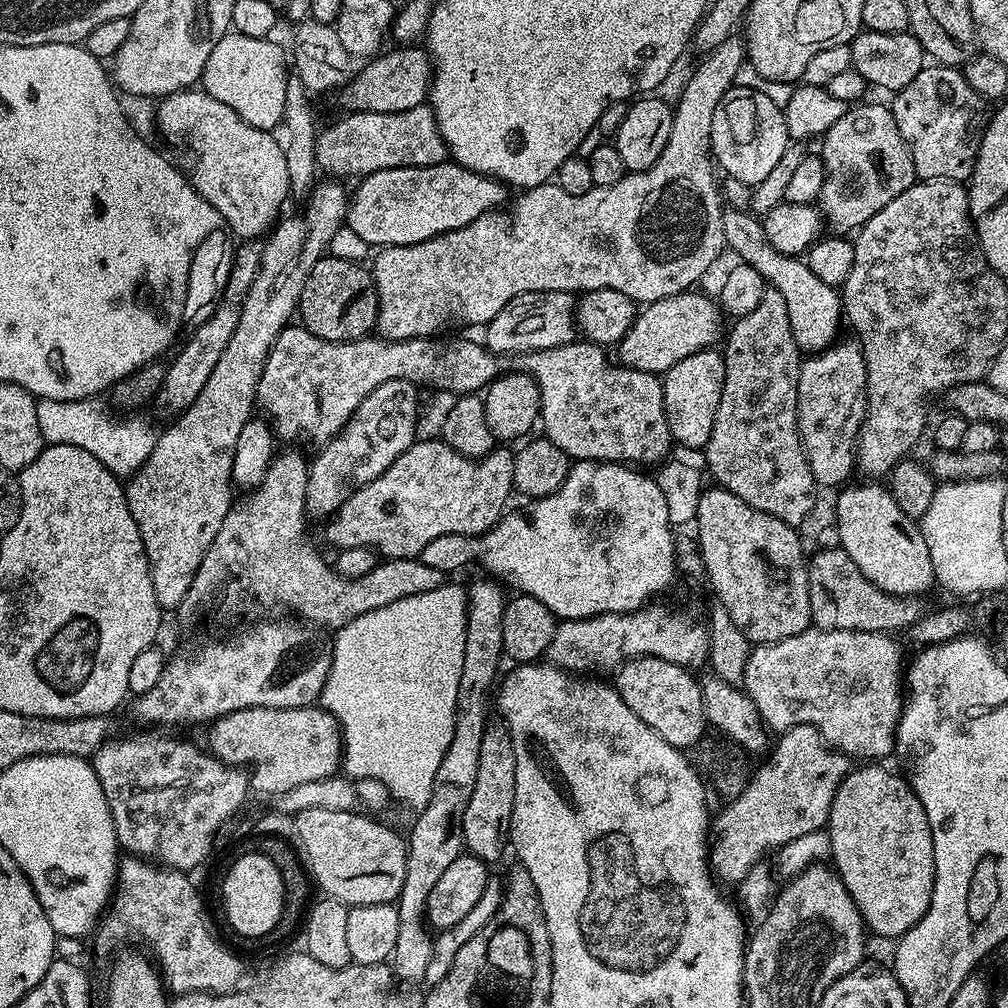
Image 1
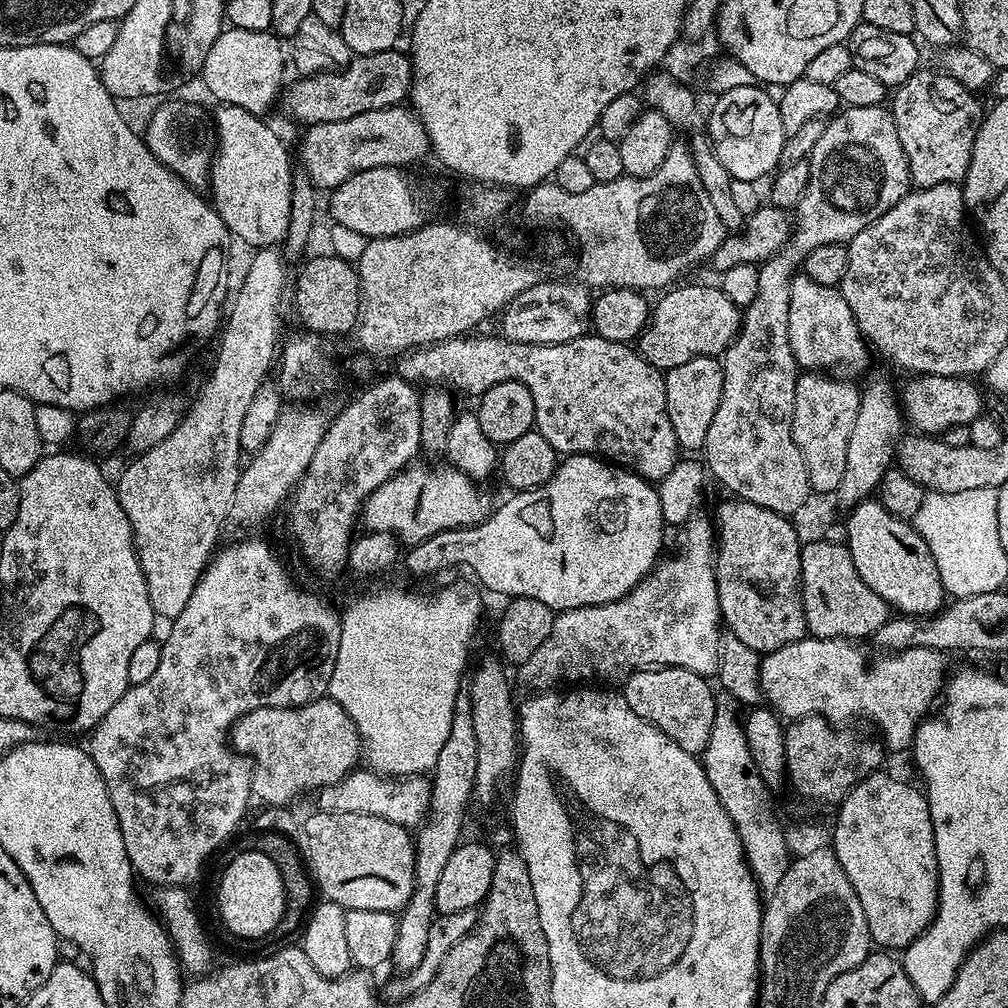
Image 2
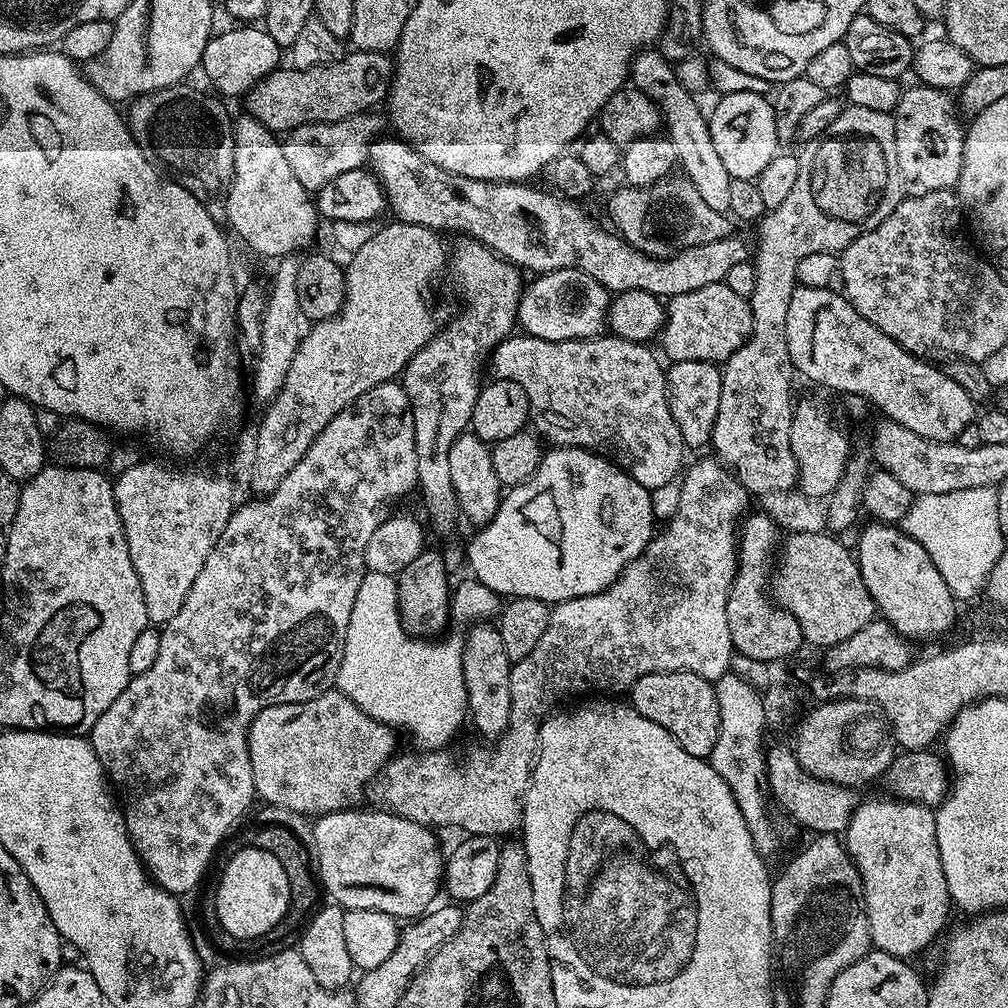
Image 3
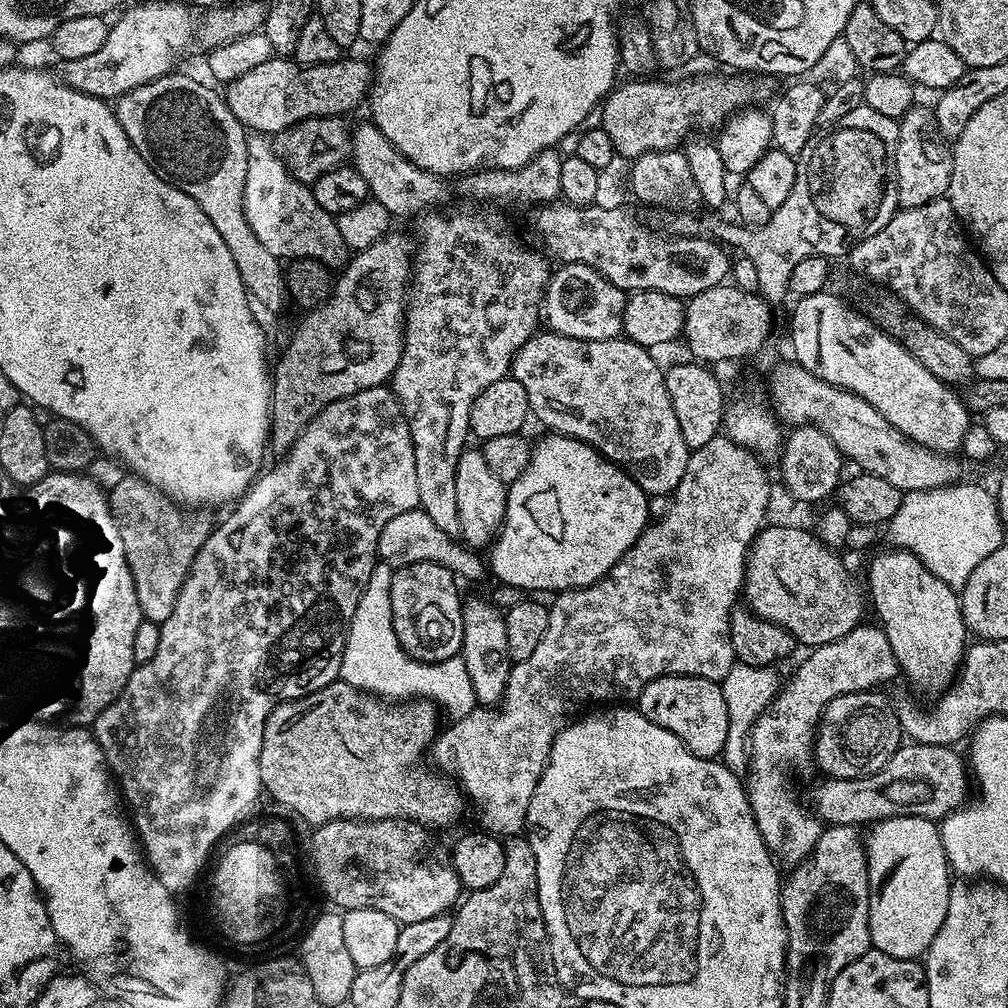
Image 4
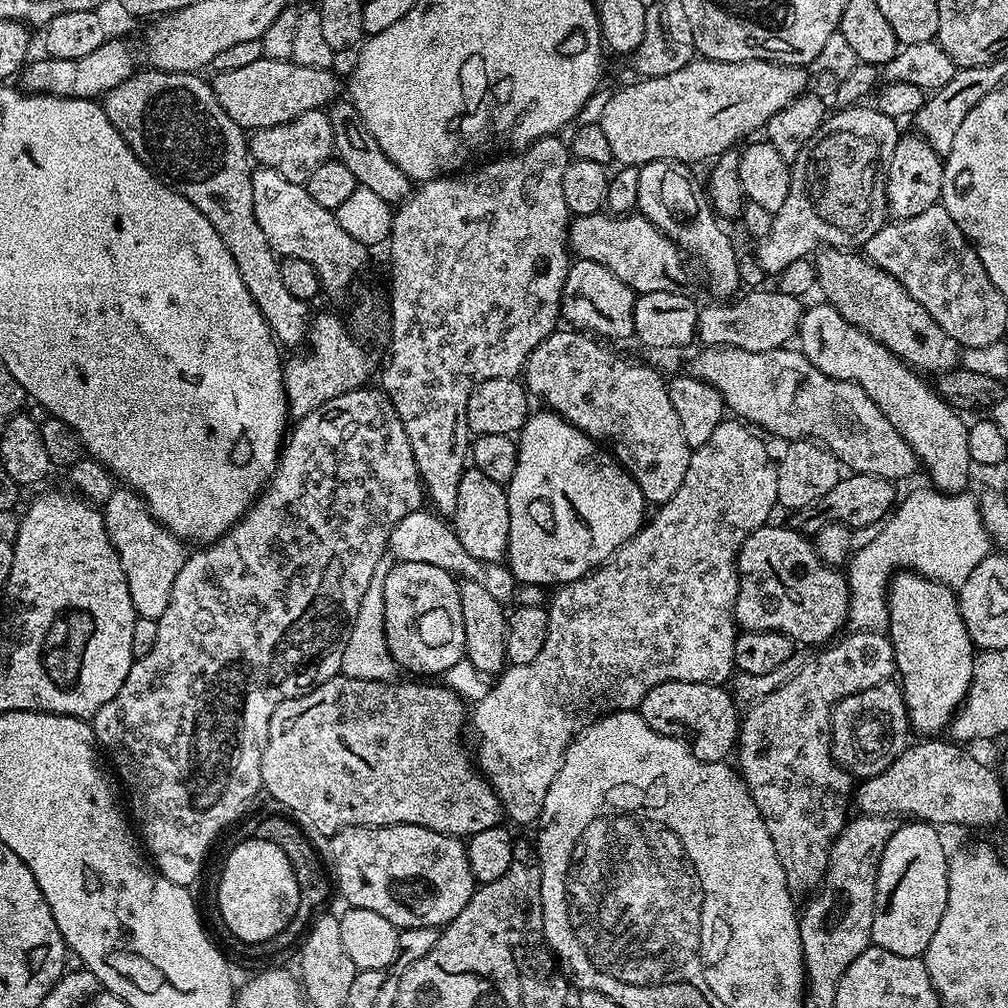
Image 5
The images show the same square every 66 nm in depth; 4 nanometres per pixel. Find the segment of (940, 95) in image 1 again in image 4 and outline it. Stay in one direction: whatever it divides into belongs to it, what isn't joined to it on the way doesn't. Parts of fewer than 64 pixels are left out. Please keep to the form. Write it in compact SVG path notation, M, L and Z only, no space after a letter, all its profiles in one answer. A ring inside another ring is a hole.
M921 106L912 107L905 116L901 116L898 123L900 133L896 143L896 189L900 199L900 208L913 208L914 206L926 206L926 202L934 202L947 197L950 186L950 174L952 173L952 149L949 141L936 126L936 117Z

